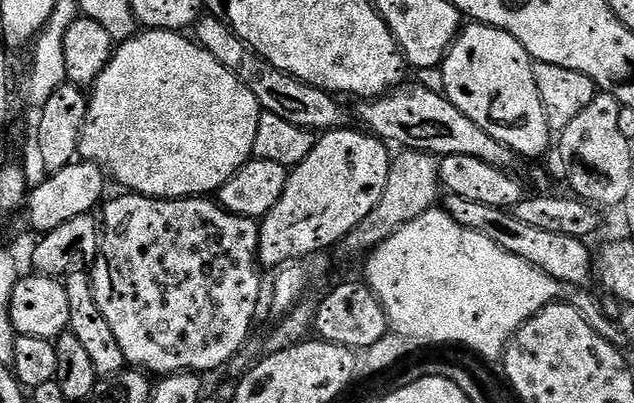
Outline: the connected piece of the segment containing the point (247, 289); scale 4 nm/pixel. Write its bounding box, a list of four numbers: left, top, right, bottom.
[92,191,262,375]

